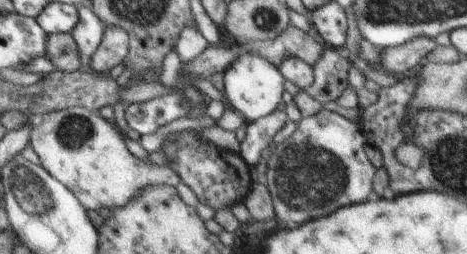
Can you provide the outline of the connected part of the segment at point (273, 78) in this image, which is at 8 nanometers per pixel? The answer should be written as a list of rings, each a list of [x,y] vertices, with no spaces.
[[[252,51],[245,52],[239,57],[234,54],[232,62],[223,72],[223,94],[227,97],[233,110],[239,112],[250,123],[269,115],[272,111],[277,110],[280,103],[283,103],[281,97],[285,91],[285,87],[283,87],[285,80],[279,68],[264,57],[254,54]]]

